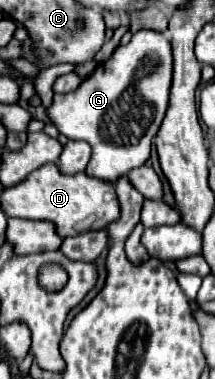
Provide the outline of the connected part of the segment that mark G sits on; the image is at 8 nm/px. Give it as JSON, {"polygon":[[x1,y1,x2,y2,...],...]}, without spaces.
{"polygon":[[141,29,127,45,119,45,77,91,53,95,53,105,47,109,49,121,69,139,83,139,93,147,87,175,115,183,121,175,141,167,149,159,153,137,169,105,171,73,169,39,163,33]]}

